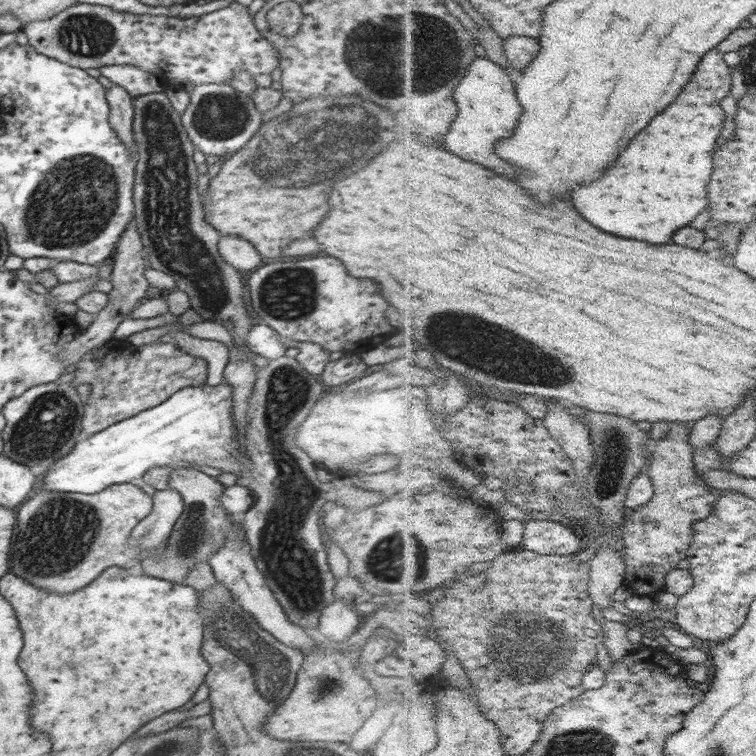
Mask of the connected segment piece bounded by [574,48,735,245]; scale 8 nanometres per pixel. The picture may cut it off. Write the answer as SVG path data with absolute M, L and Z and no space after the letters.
M718 48L706 54L678 102L634 138L618 168L574 192L578 210L598 228L610 228L612 234L658 245L674 242L676 232L710 206L708 186L714 176L714 154L728 117L722 102L734 88L734 69Z

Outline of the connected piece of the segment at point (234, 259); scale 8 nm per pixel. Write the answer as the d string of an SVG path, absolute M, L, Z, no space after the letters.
M222 236L219 239L217 249L221 257L235 269L254 270L262 264L262 256L254 250L254 245L242 238L230 238L230 236Z

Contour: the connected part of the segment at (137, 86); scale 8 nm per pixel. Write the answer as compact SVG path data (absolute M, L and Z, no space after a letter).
M115 64L114 66L101 66L98 68L102 76L121 87L124 87L132 98L142 94L164 93L164 81L140 70L131 64Z

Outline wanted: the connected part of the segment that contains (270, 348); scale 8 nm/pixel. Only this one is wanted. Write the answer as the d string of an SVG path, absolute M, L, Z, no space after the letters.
M260 323L250 327L245 336L245 344L249 350L264 356L268 360L274 360L284 356L288 348L284 347L283 340L278 337L278 333L268 325Z

